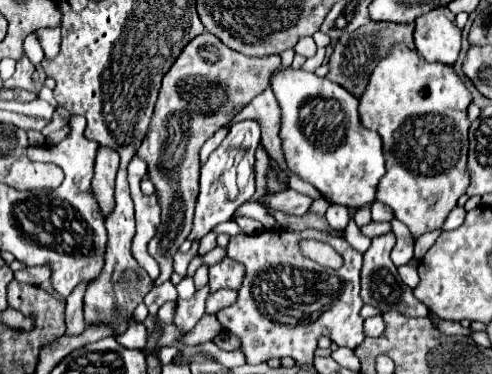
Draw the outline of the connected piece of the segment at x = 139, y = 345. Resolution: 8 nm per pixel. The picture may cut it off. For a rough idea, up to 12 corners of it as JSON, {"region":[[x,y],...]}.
{"region":[[132,324],[116,342],[126,348],[146,348],[146,328]]}

